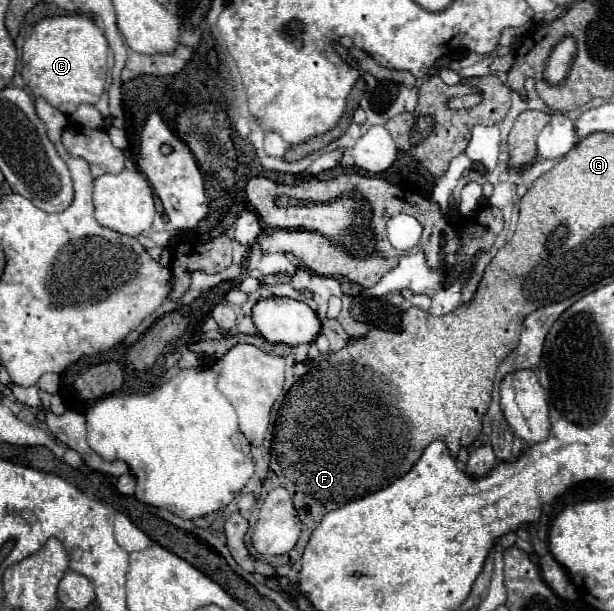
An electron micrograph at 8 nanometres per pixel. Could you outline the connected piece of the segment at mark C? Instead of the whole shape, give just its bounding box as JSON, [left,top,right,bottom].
[22,16,108,114]

